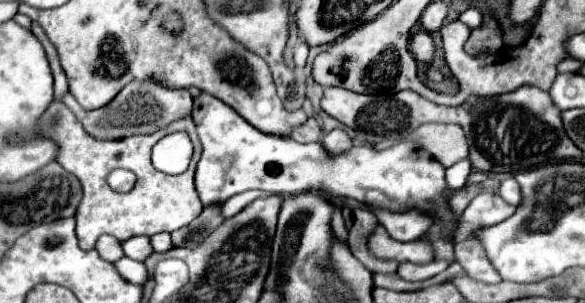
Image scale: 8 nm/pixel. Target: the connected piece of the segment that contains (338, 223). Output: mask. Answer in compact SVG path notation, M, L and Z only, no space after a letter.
M336 208L333 212L331 223L333 223L333 233L335 233L343 243L347 243L347 229L345 229L345 223L340 208Z

